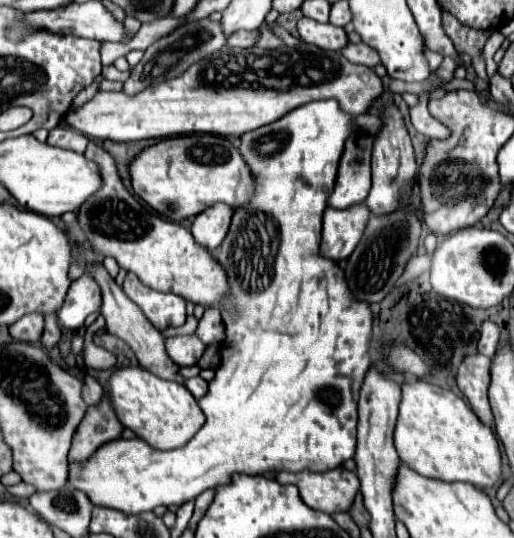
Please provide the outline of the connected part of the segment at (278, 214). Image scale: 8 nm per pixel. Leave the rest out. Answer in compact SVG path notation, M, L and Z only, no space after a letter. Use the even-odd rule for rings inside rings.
M326 99L326 101L312 101L308 105L302 105L282 119L258 127L254 131L248 131L240 137L240 155L244 155L244 161L248 167L252 167L252 175L256 175L256 193L252 191L252 199L244 203L244 207L234 207L232 223L228 229L228 235L224 237L224 243L220 249L214 253L216 259L220 259L220 265L224 271L228 271L228 293L232 295L232 311L220 311L222 321L226 327L226 339L220 345L220 357L222 363L216 369L214 381L210 381L208 393L198 401L200 409L206 415L204 427L184 445L178 449L170 451L158 451L144 443L142 439L114 439L108 441L106 445L100 445L96 449L96 455L84 463L84 467L70 467L70 477L68 481L72 487L78 491L84 491L92 505L98 507L108 507L108 509L120 509L122 513L142 513L142 511L152 511L158 505L180 505L194 501L202 491L214 489L220 485L228 485L232 481L234 473L244 473L244 475L262 475L262 473L280 473L280 471L292 471L300 473L302 469L324 473L330 469L336 469L342 465L342 461L352 459L356 451L356 407L358 401L354 395L360 393L360 385L364 381L364 373L370 367L370 355L368 355L368 343L372 337L372 311L368 303L360 303L358 299L352 299L348 295L348 283L344 283L344 271L338 267L338 263L332 263L330 259L324 259L320 255L320 235L322 235L322 213L328 205L328 195L332 193L334 181L336 181L336 169L340 155L344 151L344 143L348 135L352 133L354 123L348 113L344 113L338 107L336 99ZM264 279L270 279L268 287L264 289Z

